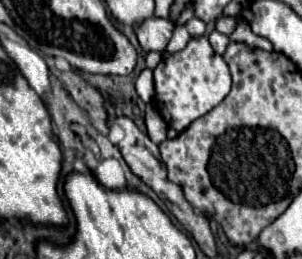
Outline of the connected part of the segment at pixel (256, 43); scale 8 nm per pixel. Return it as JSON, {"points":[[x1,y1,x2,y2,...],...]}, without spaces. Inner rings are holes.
{"points":[[236,17,236,19,238,19,238,25,236,25,236,29,232,31,232,35,230,35,232,41,240,41,240,43,246,43,246,45,250,45,250,47,264,49,264,51,272,51,272,49,274,49,268,39,254,35,252,29,250,29,250,25,248,25,242,17]]}

